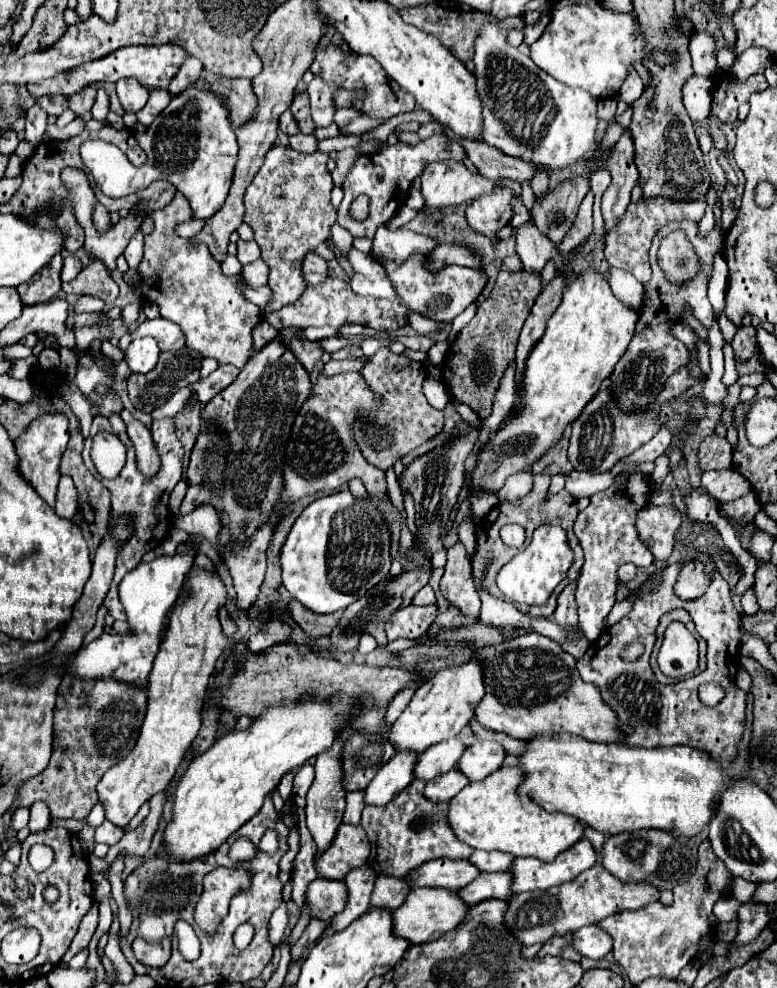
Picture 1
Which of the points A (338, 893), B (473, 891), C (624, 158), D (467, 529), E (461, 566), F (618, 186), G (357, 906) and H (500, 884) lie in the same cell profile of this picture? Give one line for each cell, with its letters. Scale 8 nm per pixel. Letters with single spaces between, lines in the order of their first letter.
A
B H
C F
D
E
G

